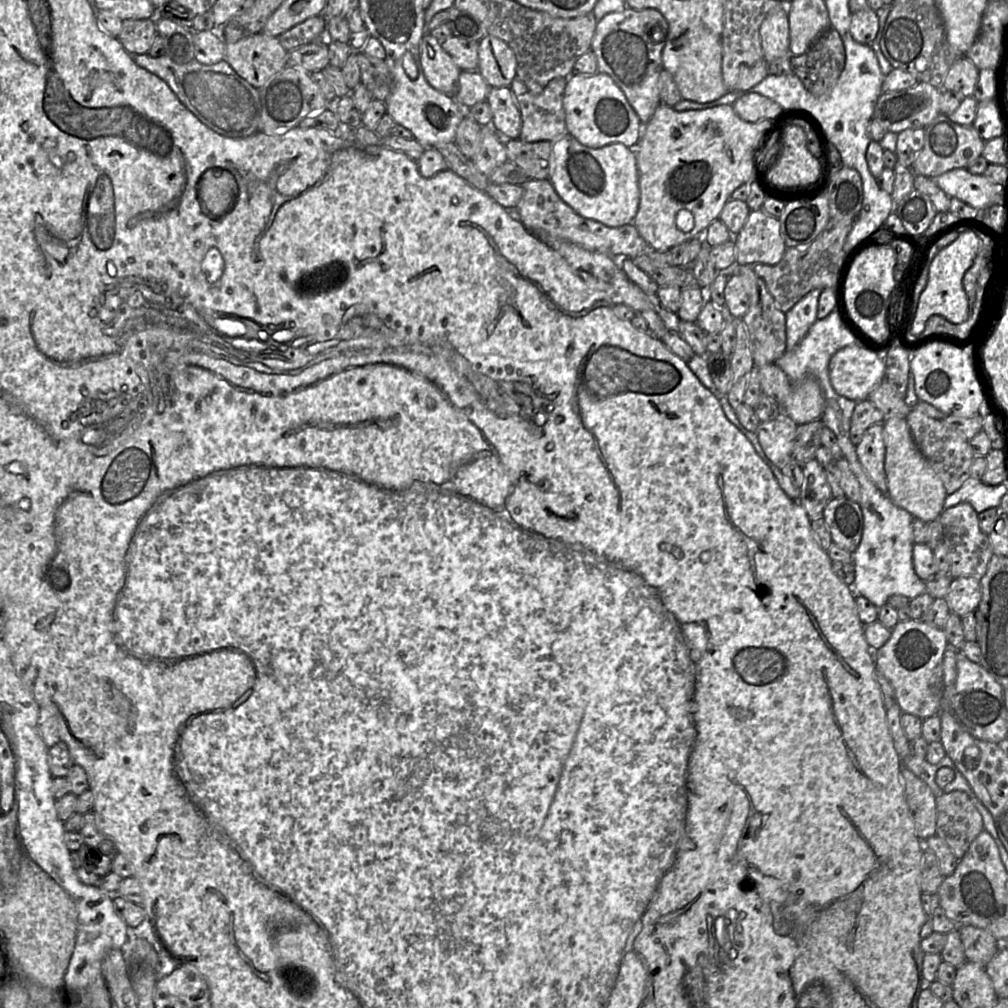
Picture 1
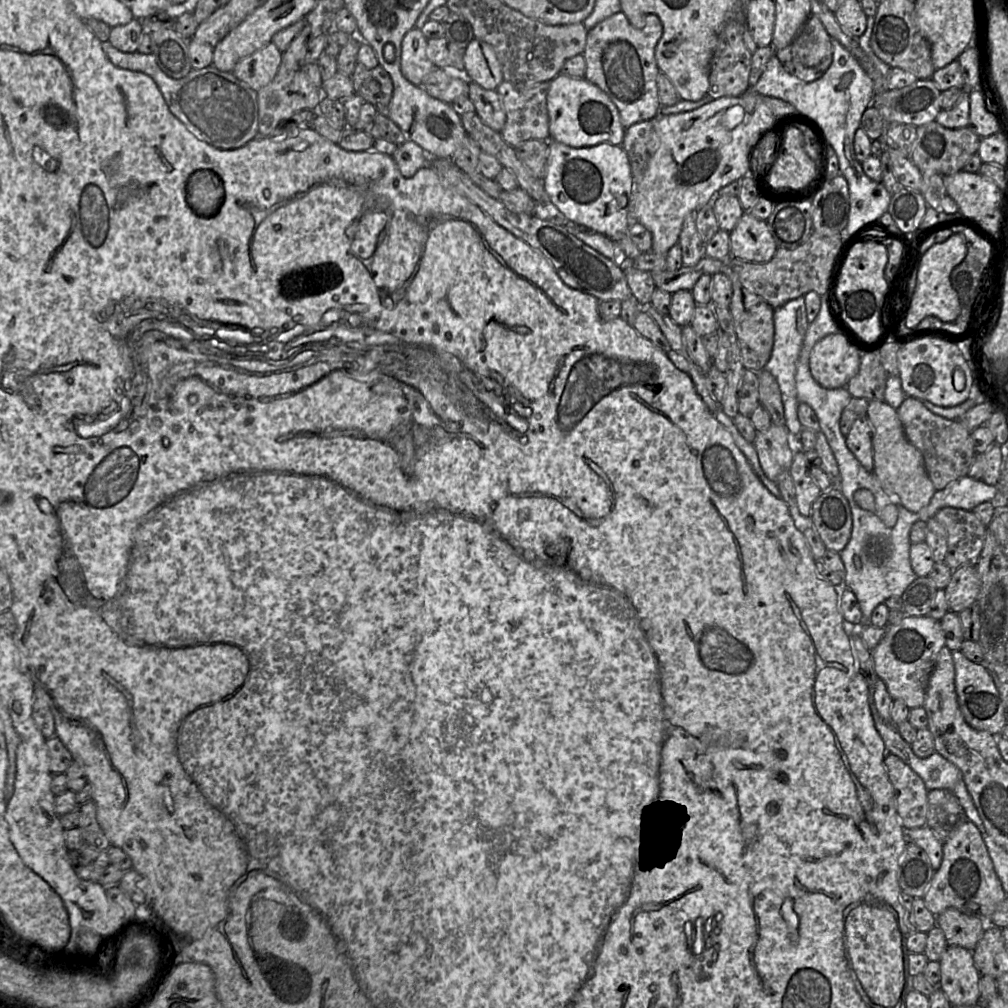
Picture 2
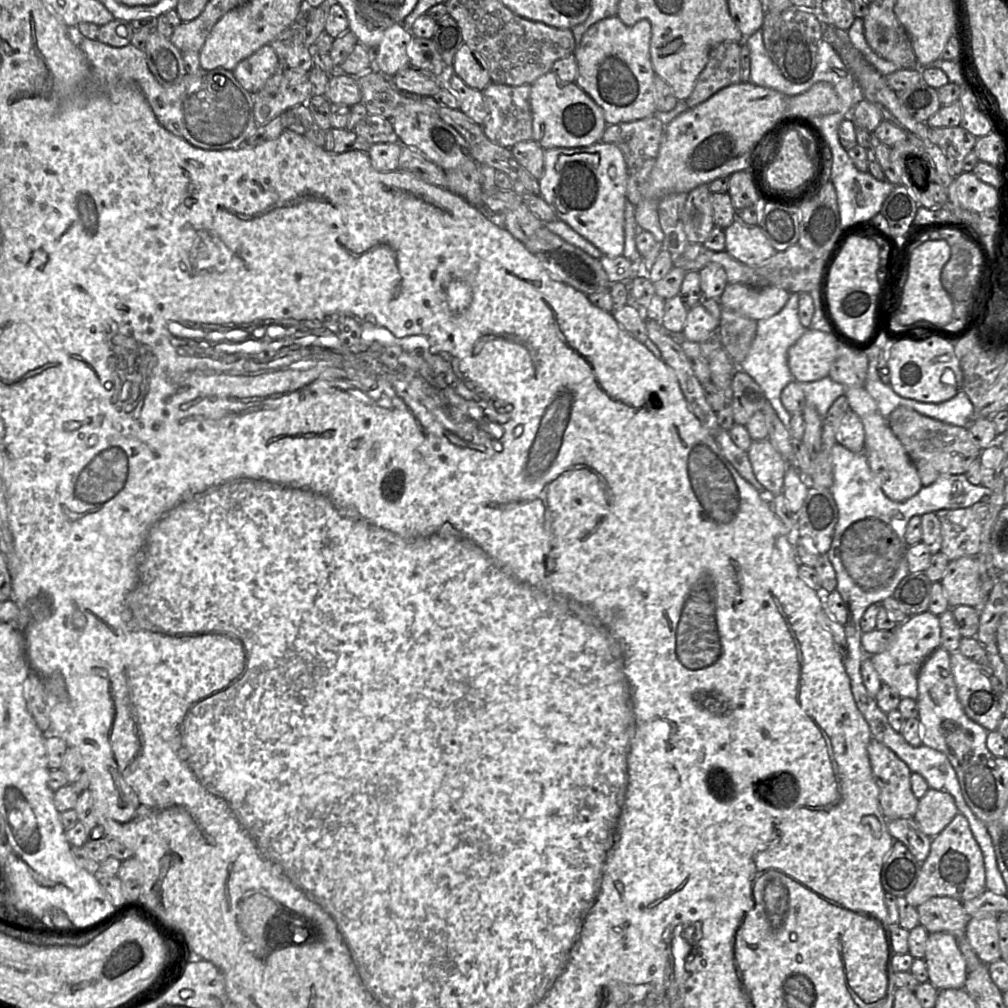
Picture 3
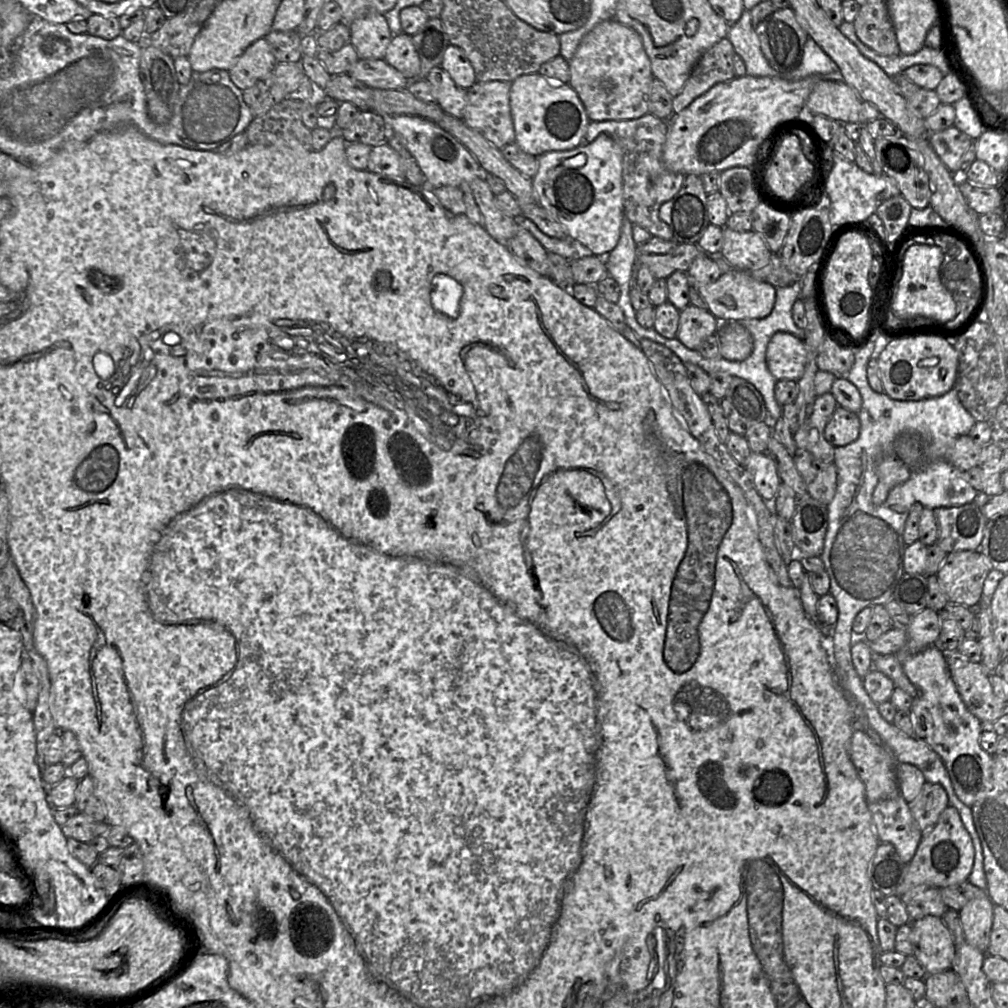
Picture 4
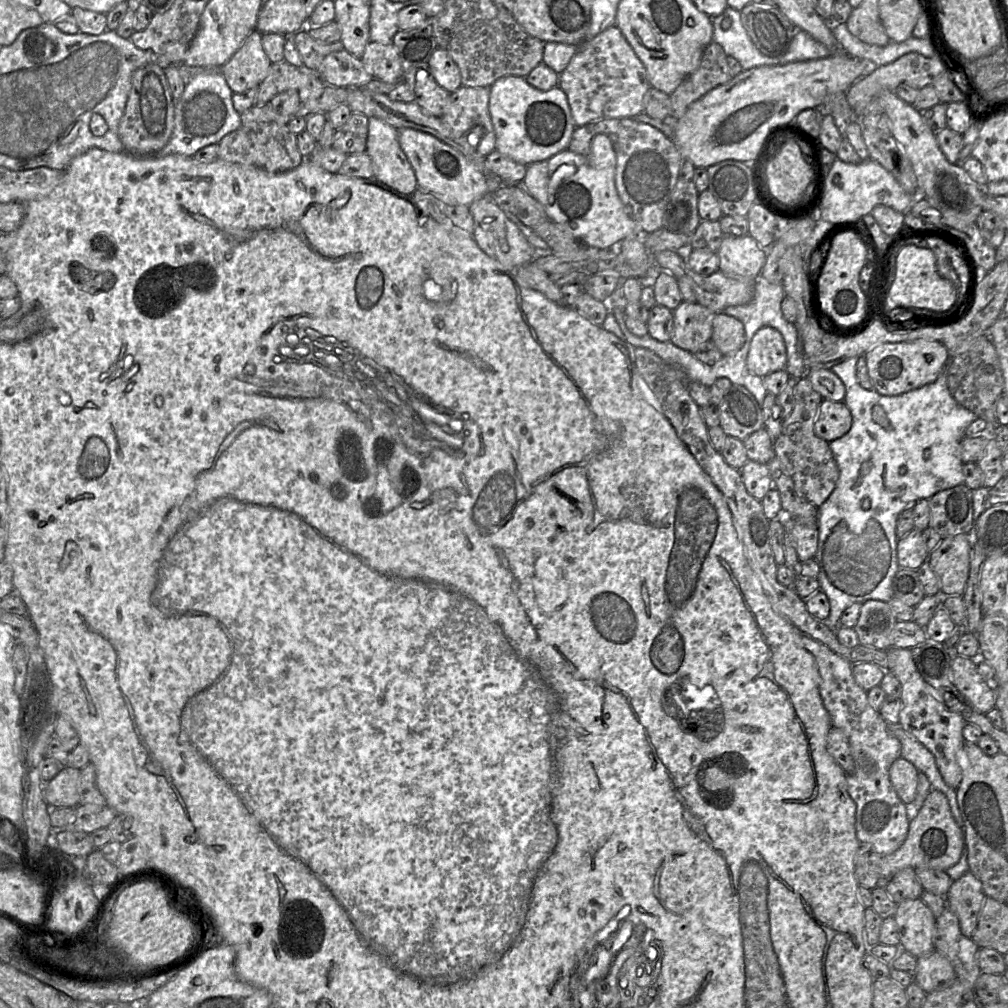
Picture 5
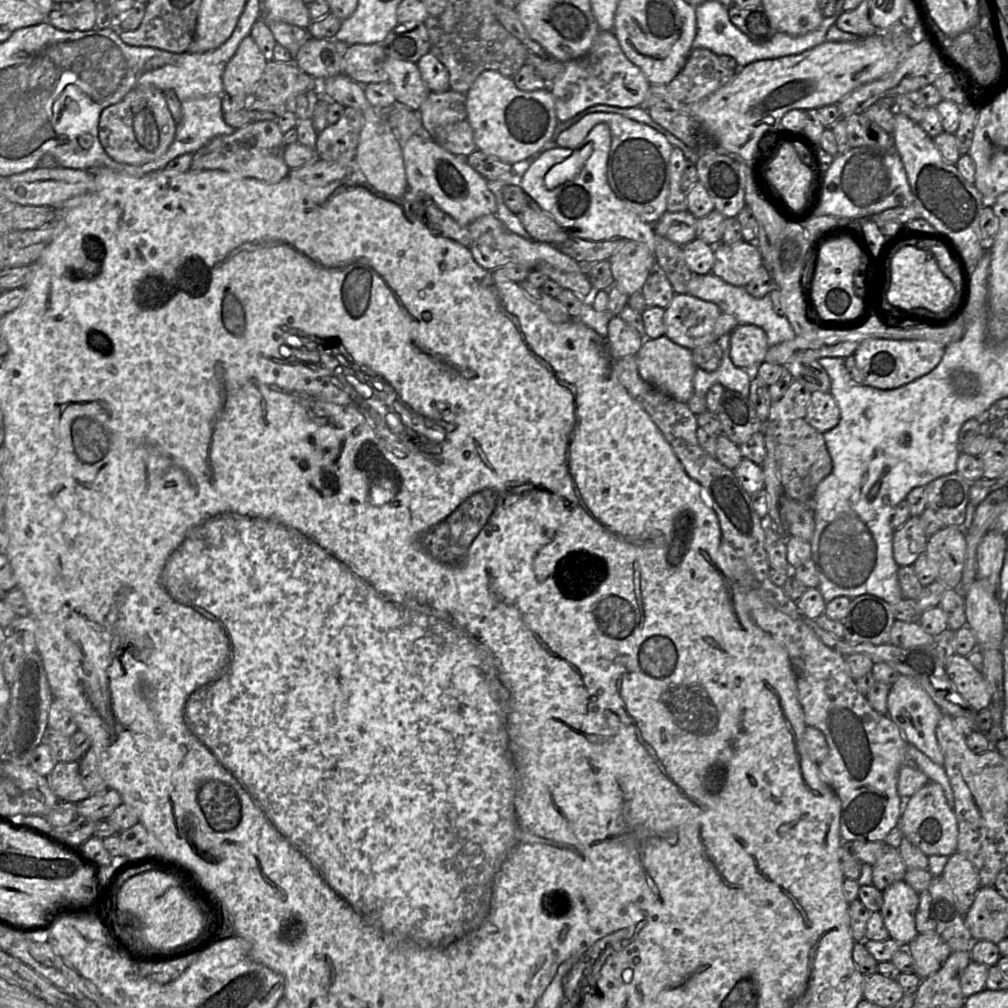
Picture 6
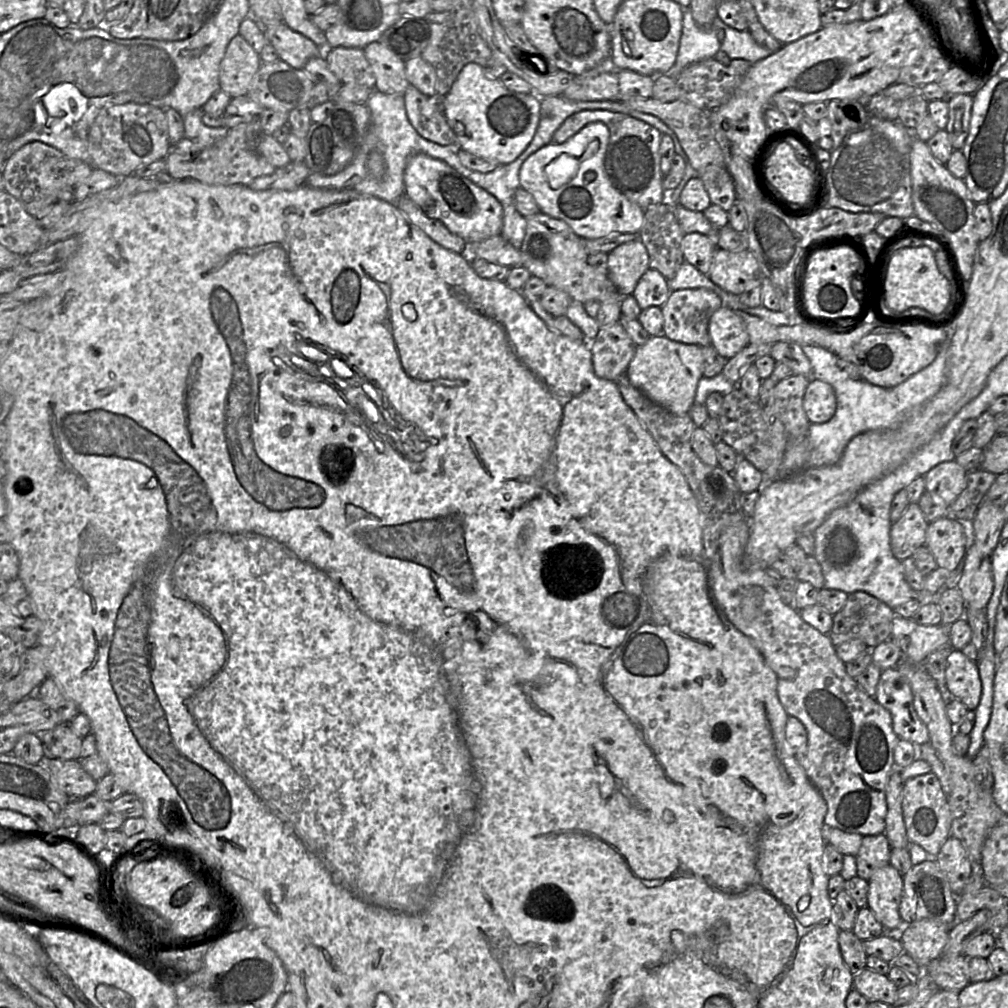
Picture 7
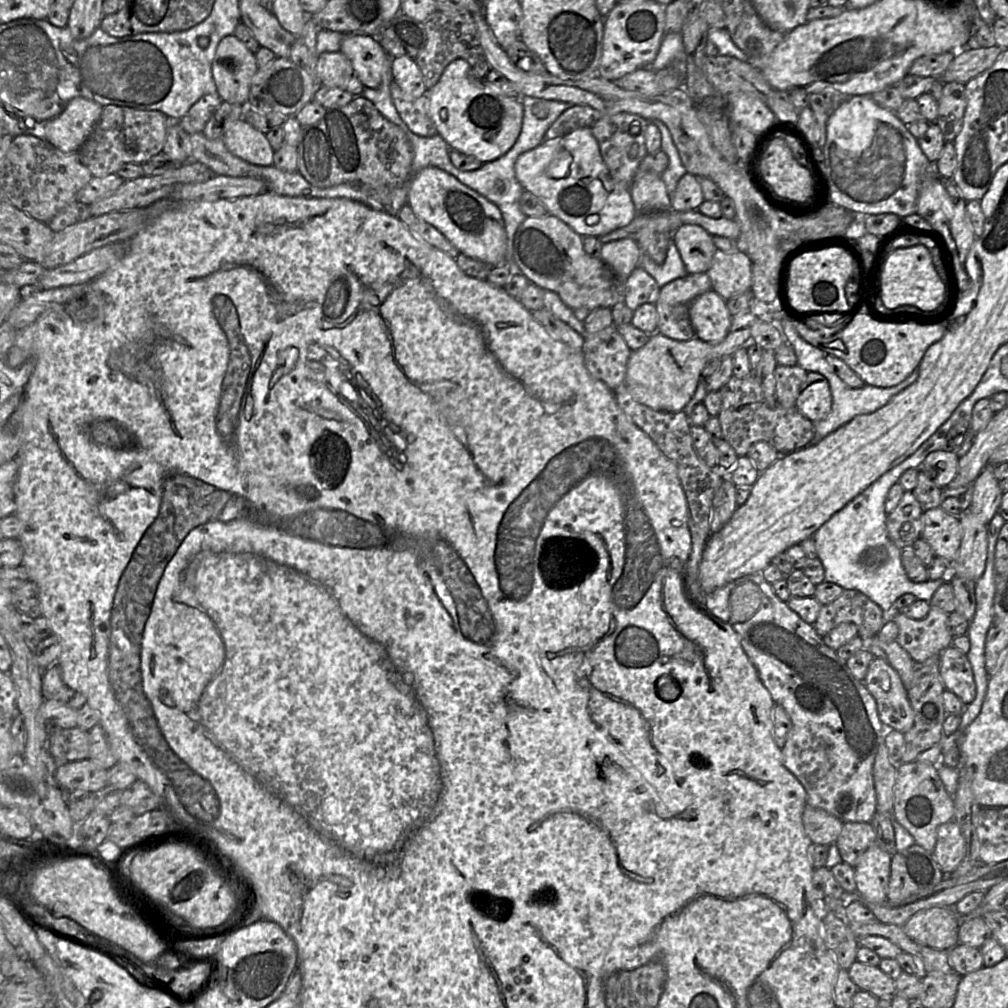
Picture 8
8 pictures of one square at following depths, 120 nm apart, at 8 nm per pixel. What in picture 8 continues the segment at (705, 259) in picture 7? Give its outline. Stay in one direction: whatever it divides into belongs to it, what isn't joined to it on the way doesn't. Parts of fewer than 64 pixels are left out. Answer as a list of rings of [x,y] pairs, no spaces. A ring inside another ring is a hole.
[[[681,224],[673,234],[673,242],[688,274],[708,271],[717,248],[712,235],[704,228],[694,224]]]

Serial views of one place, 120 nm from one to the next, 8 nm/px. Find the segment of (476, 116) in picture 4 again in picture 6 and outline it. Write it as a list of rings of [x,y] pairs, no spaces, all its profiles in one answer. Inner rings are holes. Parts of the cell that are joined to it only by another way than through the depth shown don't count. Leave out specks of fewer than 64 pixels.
[[[431,92],[418,110],[431,138],[458,157],[467,157],[477,150],[465,103],[465,93]]]

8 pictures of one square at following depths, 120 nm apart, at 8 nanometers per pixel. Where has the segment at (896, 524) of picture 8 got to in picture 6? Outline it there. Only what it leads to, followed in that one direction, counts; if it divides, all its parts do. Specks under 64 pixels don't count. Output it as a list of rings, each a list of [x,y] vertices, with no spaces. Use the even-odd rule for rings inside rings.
[[[911,516],[893,534],[893,557],[899,567],[913,565],[926,551],[928,537],[924,532],[921,518]]]

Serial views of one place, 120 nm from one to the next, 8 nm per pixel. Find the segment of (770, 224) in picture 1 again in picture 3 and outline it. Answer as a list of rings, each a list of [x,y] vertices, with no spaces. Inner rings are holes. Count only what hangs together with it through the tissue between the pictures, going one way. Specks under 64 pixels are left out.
[[[735,218],[724,234],[725,250],[742,263],[760,264],[776,252],[758,225],[747,225]]]

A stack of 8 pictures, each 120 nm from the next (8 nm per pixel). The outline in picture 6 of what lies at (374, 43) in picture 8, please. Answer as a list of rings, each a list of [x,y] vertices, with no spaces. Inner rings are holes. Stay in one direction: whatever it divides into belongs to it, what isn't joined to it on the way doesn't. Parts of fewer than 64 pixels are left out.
[[[387,56],[384,68],[389,76],[388,82],[393,86],[396,101],[418,111],[431,90],[423,81],[417,64]]]

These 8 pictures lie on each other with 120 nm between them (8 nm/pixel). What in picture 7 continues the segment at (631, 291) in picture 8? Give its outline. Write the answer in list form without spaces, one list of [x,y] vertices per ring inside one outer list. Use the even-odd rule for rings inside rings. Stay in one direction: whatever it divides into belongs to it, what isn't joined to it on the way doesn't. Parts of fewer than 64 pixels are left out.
[[[649,268],[640,278],[632,296],[643,310],[650,306],[662,307],[670,292],[669,281],[658,270]]]

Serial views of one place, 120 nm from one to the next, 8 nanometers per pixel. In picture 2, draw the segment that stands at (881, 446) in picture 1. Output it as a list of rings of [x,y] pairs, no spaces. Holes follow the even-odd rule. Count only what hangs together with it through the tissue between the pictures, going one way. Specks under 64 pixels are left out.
[[[867,417],[855,420],[845,440],[859,462],[868,471],[873,472],[873,426],[870,420]]]

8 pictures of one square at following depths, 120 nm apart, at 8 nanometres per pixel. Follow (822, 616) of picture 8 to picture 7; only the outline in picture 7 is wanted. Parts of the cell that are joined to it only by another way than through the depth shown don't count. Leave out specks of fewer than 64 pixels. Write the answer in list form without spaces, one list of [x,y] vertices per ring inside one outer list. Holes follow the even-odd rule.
[[[863,591],[848,594],[844,607],[833,615],[833,626],[828,636],[836,647],[851,639],[860,639],[868,647],[876,647],[891,638],[895,614],[884,602]]]

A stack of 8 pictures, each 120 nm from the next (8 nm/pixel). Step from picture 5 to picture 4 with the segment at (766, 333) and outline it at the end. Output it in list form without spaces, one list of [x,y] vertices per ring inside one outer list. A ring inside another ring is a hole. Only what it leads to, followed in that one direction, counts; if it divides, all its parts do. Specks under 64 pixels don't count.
[[[781,331],[771,337],[766,349],[766,363],[777,380],[798,381],[804,374],[807,361],[807,350],[802,339]]]

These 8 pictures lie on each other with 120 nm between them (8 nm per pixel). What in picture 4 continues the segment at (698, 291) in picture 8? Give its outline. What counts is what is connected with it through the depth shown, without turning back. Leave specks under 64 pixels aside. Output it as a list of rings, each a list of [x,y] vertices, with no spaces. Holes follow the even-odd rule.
[[[689,304],[680,311],[676,338],[695,350],[704,339],[717,332],[719,322],[709,310]]]

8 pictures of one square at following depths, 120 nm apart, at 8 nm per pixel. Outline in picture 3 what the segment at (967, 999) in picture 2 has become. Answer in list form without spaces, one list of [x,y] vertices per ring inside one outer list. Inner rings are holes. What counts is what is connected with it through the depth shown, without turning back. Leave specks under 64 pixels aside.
[[[948,932],[929,933],[924,960],[929,981],[938,990],[964,988],[967,962],[955,935]]]

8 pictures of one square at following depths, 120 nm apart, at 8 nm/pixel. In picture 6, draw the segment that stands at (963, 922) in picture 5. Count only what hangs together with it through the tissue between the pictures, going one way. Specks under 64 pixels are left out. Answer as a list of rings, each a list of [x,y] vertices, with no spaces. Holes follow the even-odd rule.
[[[956,851],[949,856],[942,877],[952,888],[959,913],[965,916],[980,887],[979,877],[972,863]]]

